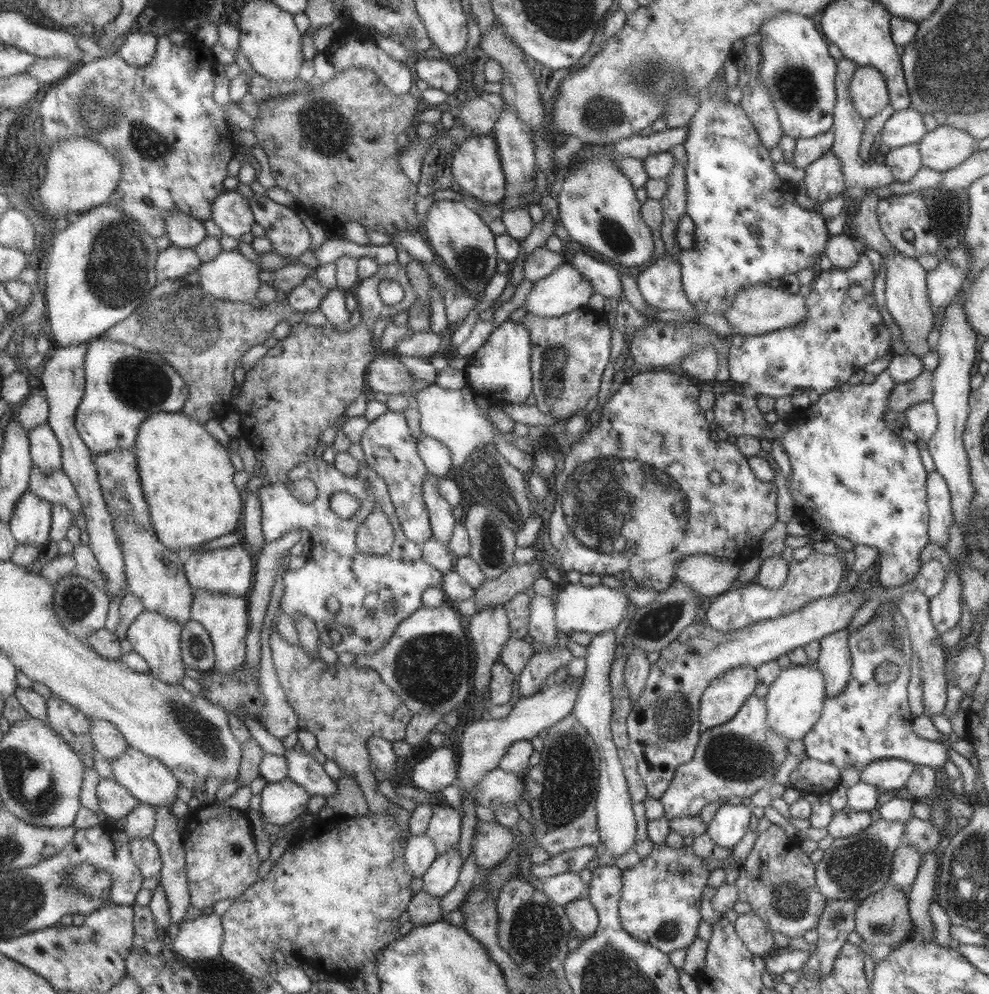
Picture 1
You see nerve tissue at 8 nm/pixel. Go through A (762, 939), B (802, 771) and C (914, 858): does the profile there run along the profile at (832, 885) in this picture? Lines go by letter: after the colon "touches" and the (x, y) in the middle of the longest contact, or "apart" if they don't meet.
A: apart
B: apart
C: touches (891, 860)

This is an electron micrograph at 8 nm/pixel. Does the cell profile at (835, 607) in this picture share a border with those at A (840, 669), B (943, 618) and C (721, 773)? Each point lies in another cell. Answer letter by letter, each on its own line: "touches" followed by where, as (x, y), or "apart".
A: touches (831, 632)
B: apart
C: touches (681, 763)

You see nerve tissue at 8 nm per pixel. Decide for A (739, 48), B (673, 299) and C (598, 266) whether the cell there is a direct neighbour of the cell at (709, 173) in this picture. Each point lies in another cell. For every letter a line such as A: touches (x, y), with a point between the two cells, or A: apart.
A: touches (753, 127)
B: touches (683, 291)
C: apart

